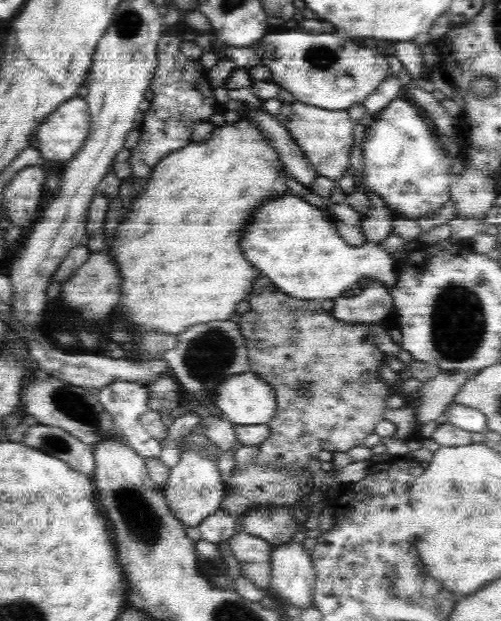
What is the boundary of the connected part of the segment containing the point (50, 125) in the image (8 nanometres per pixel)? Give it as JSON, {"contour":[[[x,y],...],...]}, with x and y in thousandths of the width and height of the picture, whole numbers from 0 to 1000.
{"contour":[[[166,156],[130,161],[74,205],[68,217],[78,229],[74,242],[94,259],[142,258],[174,225],[178,196],[178,172]]]}

